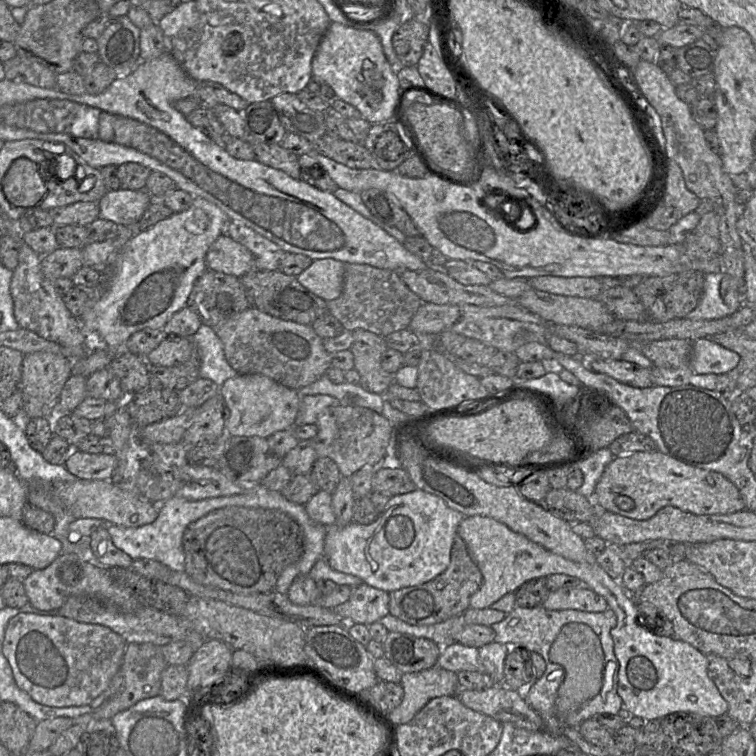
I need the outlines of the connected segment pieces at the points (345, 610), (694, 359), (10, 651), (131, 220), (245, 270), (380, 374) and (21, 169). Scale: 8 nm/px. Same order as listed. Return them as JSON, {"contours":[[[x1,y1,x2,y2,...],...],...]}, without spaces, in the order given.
{"contours":[[[365,583,351,588,349,600,332,609,345,623,371,625,390,614,388,592]],[[699,338,692,343,690,367,695,374,725,374,734,369,739,360,737,353,709,339]],[[20,613,5,629,2,653,17,686,35,702,50,707,89,705,119,671,126,641,110,628,62,616]],[[120,188,107,191,98,201,99,218,119,226,137,226,150,201,151,196,146,190]],[[226,233,220,235,209,247,206,267,239,278,256,270,255,259,250,250]],[[356,329,352,331,354,342,351,351,354,368,360,375,360,385,366,391,384,395,394,381,394,375,383,370,382,355,388,349,385,339,373,332]],[[25,157,11,163,2,177,1,188,6,200,17,207,37,204,46,192,38,165]]]}

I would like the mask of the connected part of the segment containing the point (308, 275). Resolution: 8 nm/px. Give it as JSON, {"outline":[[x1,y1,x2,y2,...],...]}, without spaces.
{"outline":[[323,258,313,260,296,278,316,296,329,301,342,294,345,273,346,263,333,258]]}

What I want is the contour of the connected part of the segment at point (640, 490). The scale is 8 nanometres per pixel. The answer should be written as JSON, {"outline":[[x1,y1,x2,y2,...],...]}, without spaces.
{"outline":[[660,451,614,457,595,487,593,500,599,509,635,520,648,520,666,506,695,515,731,514,745,509,738,489,724,475,688,465]]}

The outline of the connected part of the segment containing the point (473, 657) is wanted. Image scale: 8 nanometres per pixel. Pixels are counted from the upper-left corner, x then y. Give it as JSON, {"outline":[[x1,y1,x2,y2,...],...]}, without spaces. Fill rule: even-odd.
{"outline":[[458,642,442,647,437,665,443,669,459,671,477,671,484,673,484,667,479,659,479,648,464,646]]}

